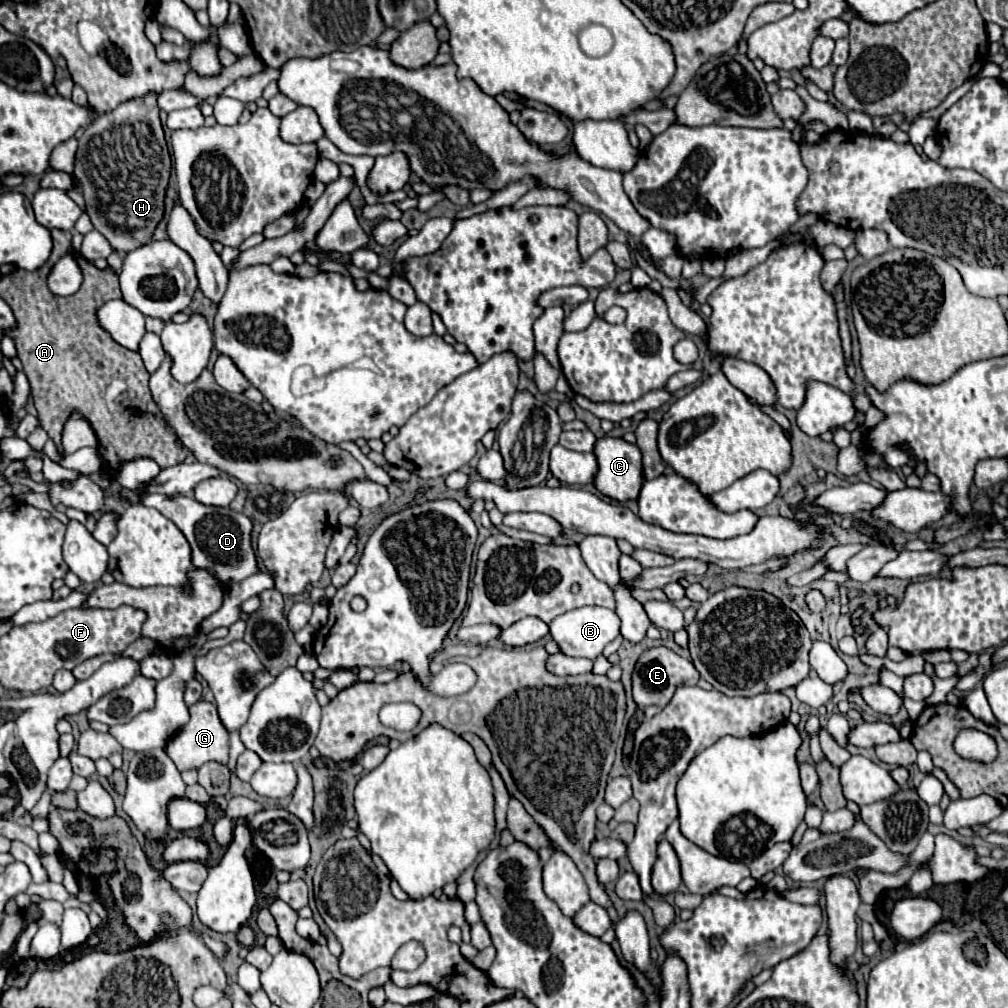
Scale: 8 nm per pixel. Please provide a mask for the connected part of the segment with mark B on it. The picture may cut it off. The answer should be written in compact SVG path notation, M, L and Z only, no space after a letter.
M582 606L570 612L564 612L562 616L556 616L550 624L550 634L552 640L558 644L560 652L566 656L584 656L584 658L598 658L602 650L620 636L620 624L618 624L618 614L614 610L602 608L602 606Z

